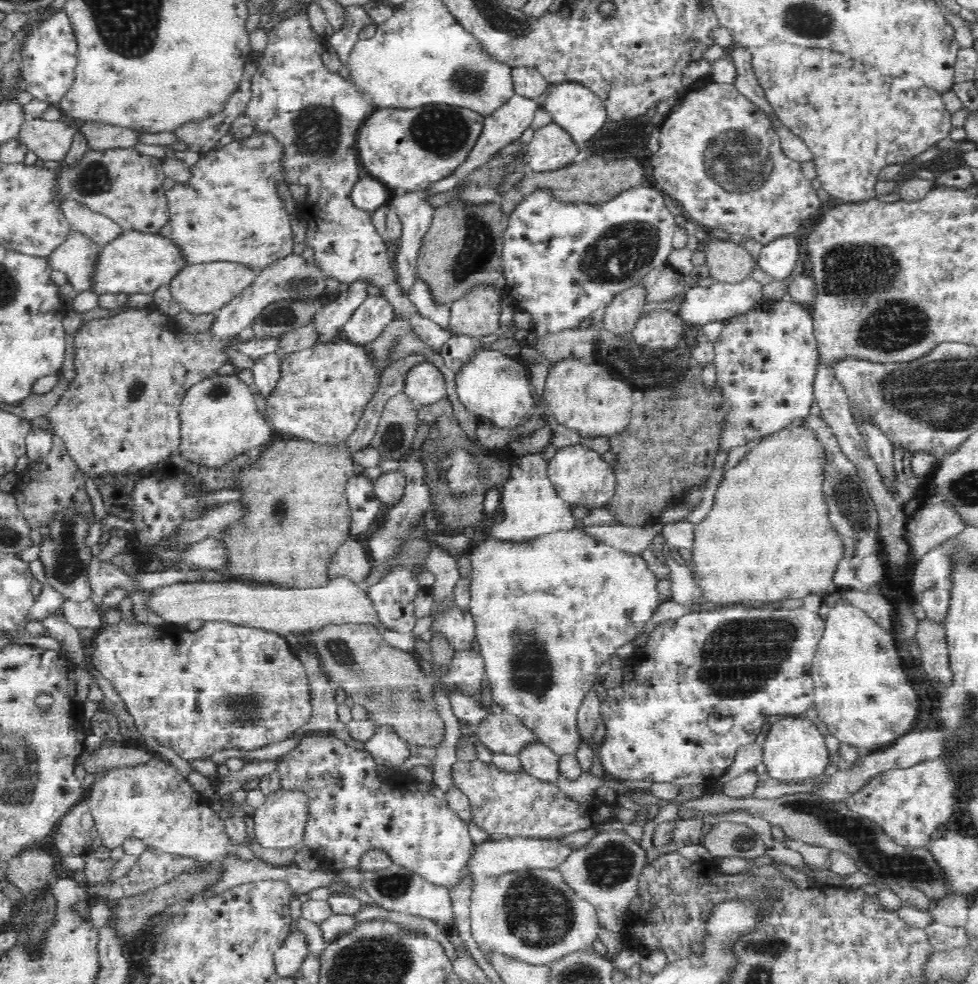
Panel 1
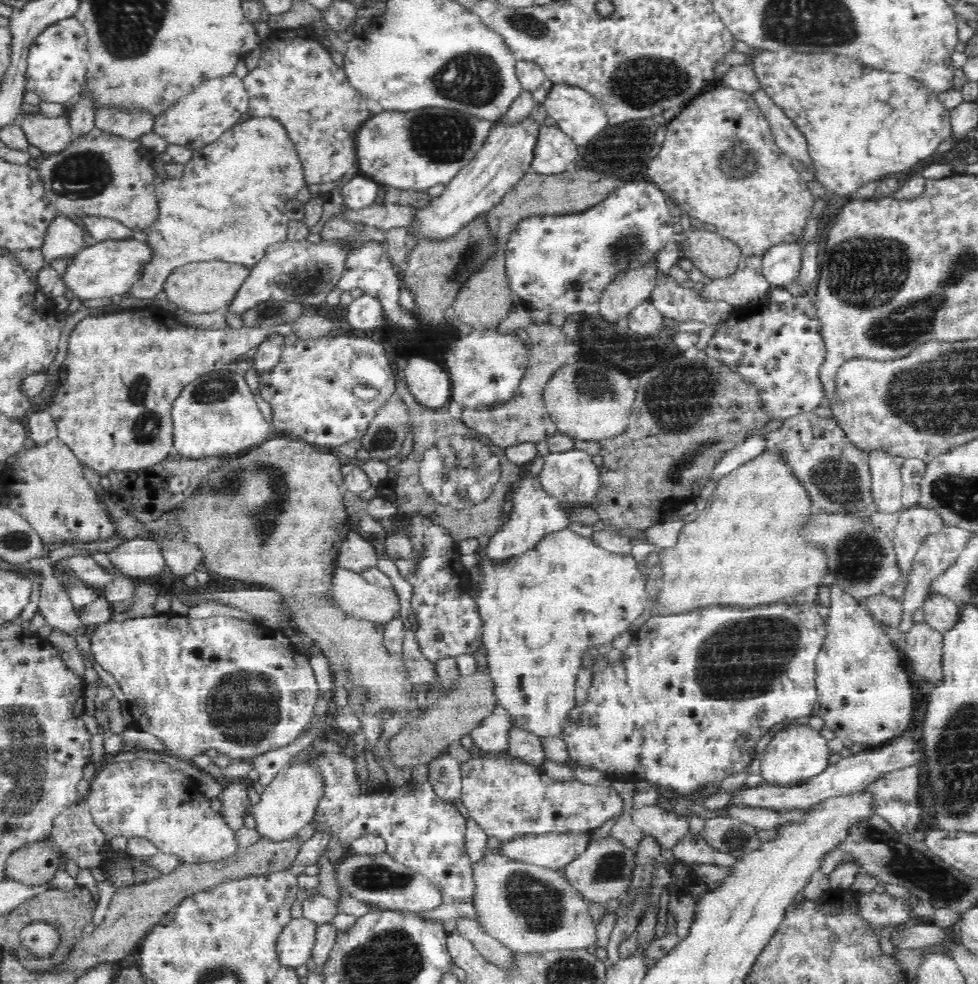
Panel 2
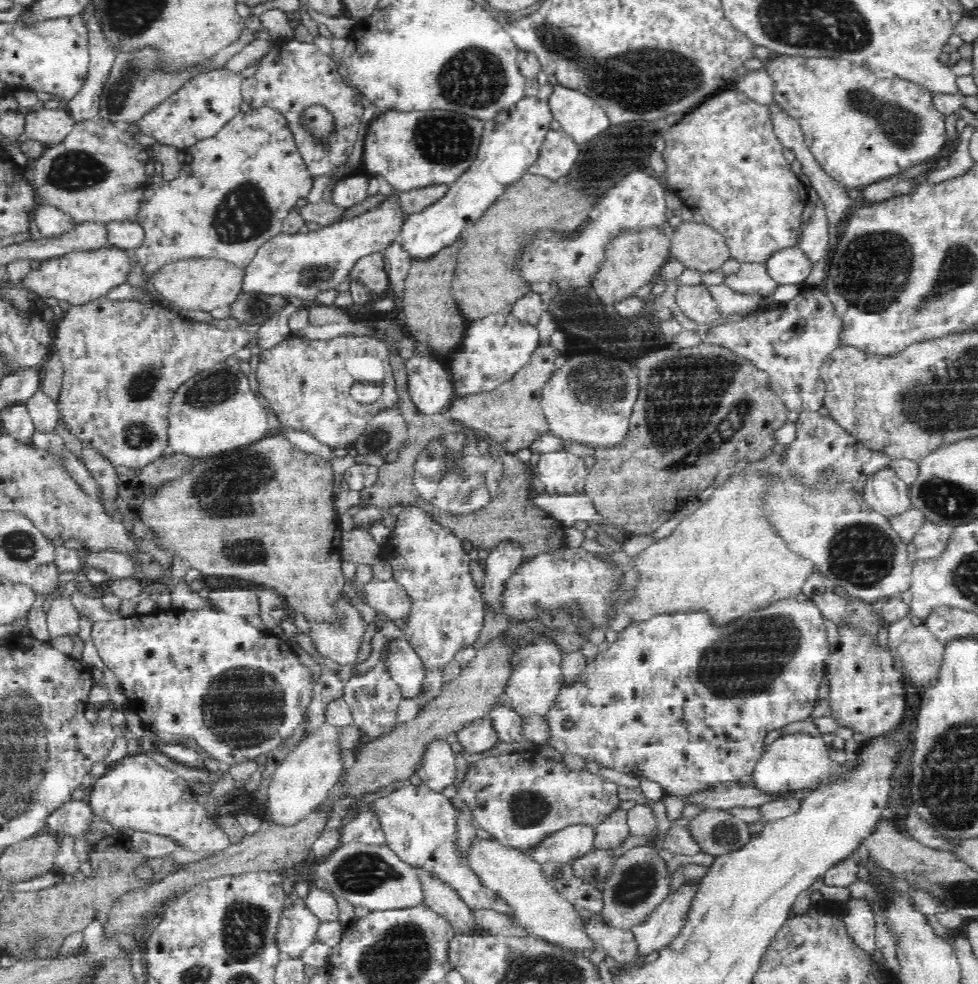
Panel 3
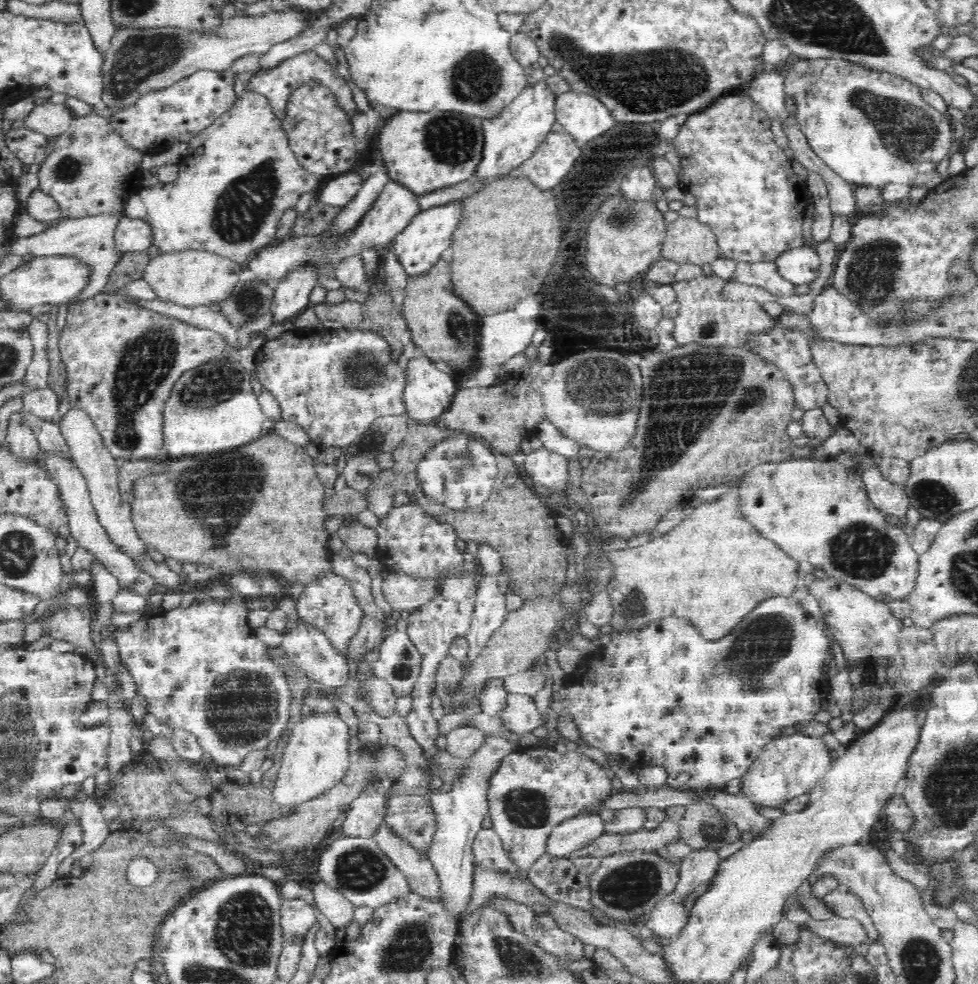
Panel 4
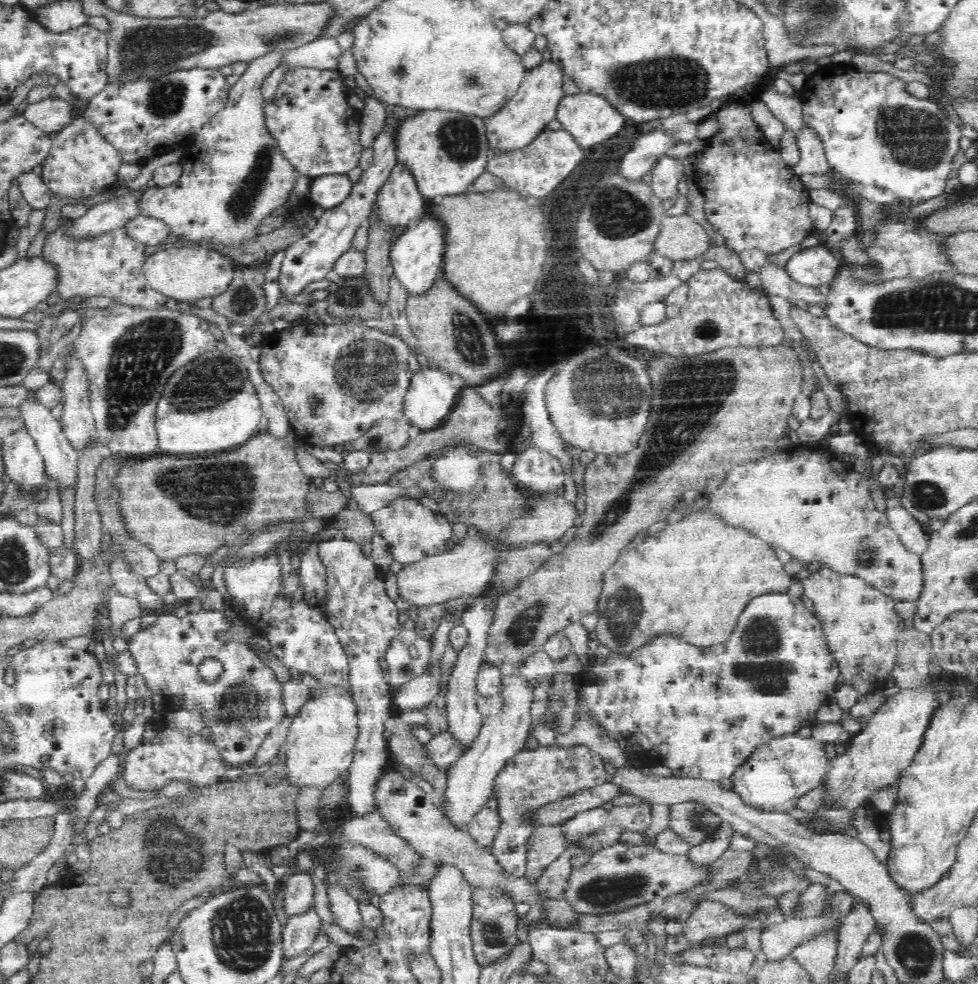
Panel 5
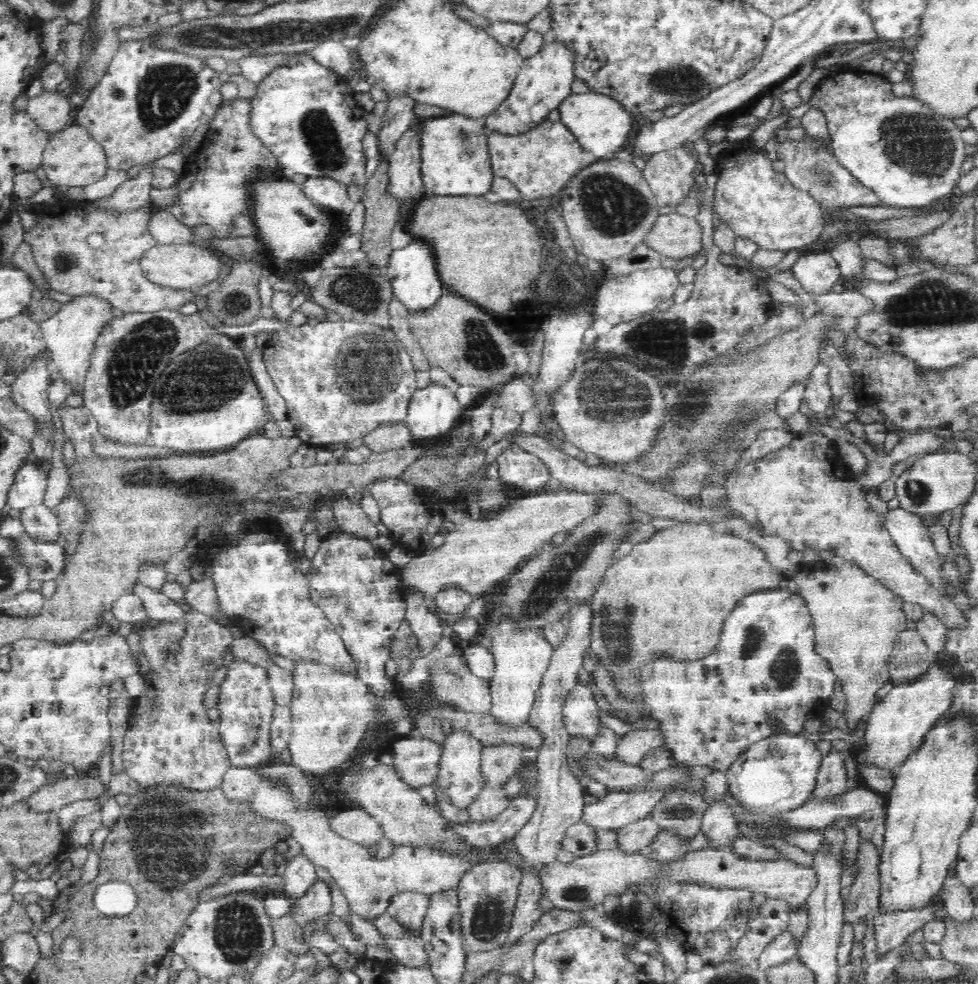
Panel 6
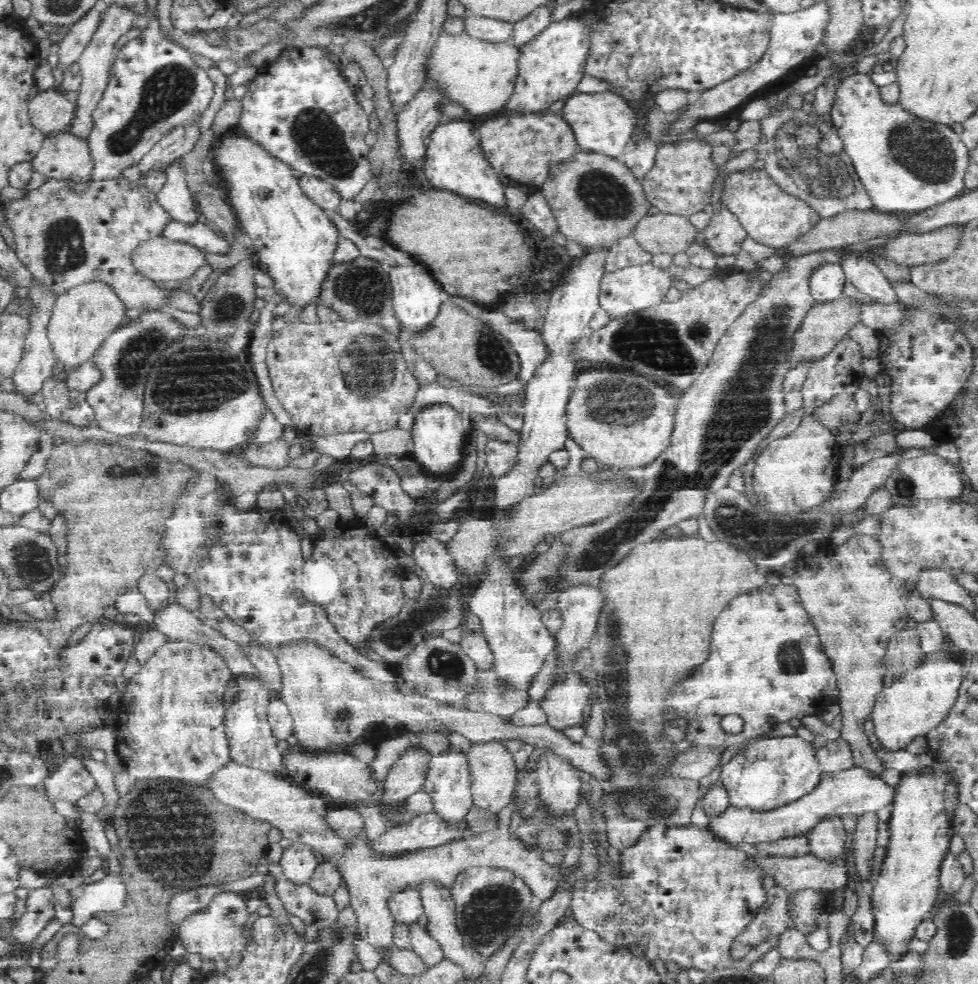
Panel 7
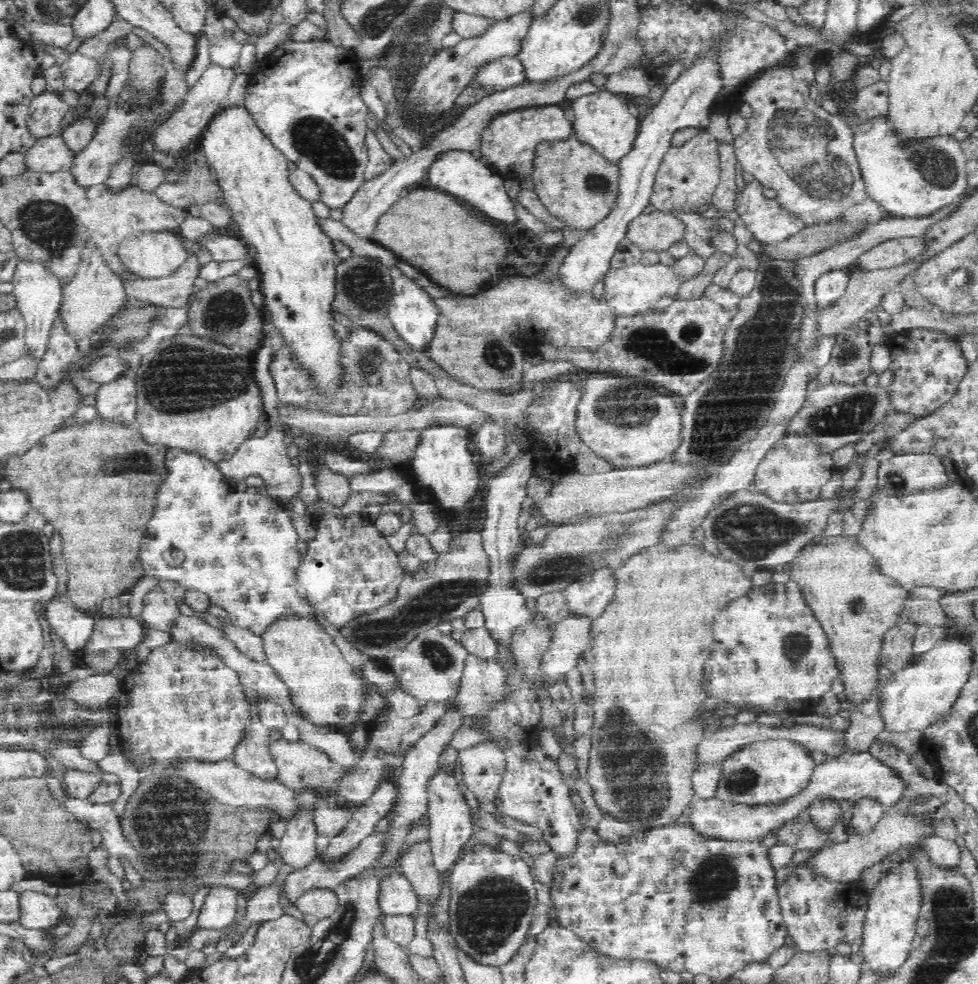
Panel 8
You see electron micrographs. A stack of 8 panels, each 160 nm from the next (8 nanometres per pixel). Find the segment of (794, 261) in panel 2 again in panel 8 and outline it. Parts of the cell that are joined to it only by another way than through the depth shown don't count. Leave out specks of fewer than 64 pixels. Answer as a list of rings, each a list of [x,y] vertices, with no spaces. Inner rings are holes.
[[[844,270],[826,272],[815,282],[816,308],[832,308],[846,292],[850,276]]]

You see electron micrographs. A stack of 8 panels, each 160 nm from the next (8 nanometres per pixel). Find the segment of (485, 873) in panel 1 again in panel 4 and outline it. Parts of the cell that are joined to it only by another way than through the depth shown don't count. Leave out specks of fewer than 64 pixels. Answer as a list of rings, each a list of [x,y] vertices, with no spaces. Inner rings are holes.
[[[580,813],[563,820],[552,829],[546,853],[564,858],[598,838],[604,828],[604,819],[598,813]]]

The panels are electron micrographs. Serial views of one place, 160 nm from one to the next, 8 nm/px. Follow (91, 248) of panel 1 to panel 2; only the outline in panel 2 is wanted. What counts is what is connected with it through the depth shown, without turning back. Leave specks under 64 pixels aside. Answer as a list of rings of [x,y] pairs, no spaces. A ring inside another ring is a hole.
[[[62,214],[56,216],[49,222],[44,244],[43,258],[44,266],[50,266],[53,261],[66,257],[70,261],[80,250],[88,247],[84,238],[86,231],[72,218]]]

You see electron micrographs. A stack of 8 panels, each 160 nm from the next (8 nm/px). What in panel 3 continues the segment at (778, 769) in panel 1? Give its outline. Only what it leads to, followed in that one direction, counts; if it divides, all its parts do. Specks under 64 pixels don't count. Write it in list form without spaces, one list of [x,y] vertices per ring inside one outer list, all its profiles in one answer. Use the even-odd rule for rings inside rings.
[[[801,733],[783,735],[765,746],[764,754],[755,764],[750,784],[761,794],[776,799],[782,799],[786,794],[811,792],[821,784],[822,776],[834,770],[835,764],[830,759],[830,749],[821,737]]]

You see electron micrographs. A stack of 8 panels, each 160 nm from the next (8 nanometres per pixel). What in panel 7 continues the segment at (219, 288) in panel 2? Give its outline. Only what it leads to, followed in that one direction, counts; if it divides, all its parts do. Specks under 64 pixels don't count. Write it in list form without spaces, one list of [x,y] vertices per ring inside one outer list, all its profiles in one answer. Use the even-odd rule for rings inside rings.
[[[164,235],[141,242],[132,250],[132,265],[155,282],[185,280],[207,264],[205,252]]]

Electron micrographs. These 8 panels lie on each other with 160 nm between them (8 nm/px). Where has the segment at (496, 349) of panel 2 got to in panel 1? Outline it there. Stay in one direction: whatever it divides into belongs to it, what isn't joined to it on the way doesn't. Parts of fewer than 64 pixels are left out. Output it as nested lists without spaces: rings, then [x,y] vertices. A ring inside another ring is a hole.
[[[484,348],[474,353],[455,373],[458,398],[470,414],[482,421],[513,429],[525,421],[528,413],[537,410],[526,373],[527,369],[520,358]]]

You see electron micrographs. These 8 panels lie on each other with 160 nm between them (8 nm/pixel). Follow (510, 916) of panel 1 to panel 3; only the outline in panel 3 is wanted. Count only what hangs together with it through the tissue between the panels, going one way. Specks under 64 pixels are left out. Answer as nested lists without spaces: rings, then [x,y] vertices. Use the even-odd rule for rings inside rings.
[[[477,837],[466,859],[482,884],[496,891],[503,902],[514,907],[516,916],[512,916],[511,920],[522,926],[529,934],[540,936],[542,940],[565,949],[574,949],[576,952],[594,948],[595,942],[586,936],[583,929],[584,921],[576,908],[557,895],[542,876],[538,862],[530,855],[507,847],[493,837],[486,840]]]

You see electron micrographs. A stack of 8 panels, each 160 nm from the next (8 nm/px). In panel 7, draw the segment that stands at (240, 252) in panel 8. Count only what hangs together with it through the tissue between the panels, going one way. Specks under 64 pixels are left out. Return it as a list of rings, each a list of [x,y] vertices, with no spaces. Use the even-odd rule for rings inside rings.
[[[172,220],[170,224],[166,224],[162,235],[175,241],[190,244],[207,254],[226,255],[232,246],[232,242],[220,237],[218,232],[208,223],[184,224]]]

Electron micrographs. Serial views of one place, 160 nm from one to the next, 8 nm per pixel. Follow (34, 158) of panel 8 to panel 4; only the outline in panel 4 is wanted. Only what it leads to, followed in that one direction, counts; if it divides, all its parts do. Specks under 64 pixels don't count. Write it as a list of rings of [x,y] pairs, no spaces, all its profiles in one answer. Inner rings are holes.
[[[92,113],[86,114],[86,116],[74,117],[73,122],[70,124],[70,127],[66,130],[66,132],[60,134],[60,136],[56,138],[54,150],[47,156],[44,162],[41,162],[40,164],[38,173],[40,189],[45,194],[48,194],[49,196],[52,196],[54,197],[54,199],[56,199],[56,202],[58,202],[58,204],[60,205],[61,214],[63,214],[67,218],[82,218],[85,216],[94,216],[95,214],[100,213],[111,213],[112,211],[114,211],[114,213],[120,213],[120,215],[124,216],[125,202],[127,201],[130,193],[134,192],[135,190],[139,191],[142,188],[140,179],[138,178],[142,160],[142,153],[132,149],[131,147],[128,147],[128,145],[126,145],[126,143],[122,141],[122,136],[118,135],[118,133],[116,133],[116,131],[114,131],[114,129],[112,129],[110,125],[108,125],[108,120],[103,119],[102,116]],[[126,183],[131,183],[131,188],[127,191]]]

